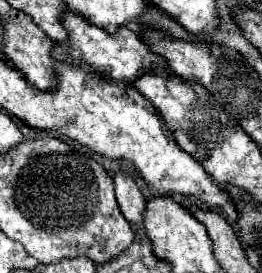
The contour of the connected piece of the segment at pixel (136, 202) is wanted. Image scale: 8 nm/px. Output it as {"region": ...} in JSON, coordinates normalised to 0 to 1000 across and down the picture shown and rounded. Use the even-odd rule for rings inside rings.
{"region":[[[450,630],[435,645],[435,681],[443,681],[443,733],[481,791],[489,813],[542,813],[542,777],[557,762],[557,733],[519,681],[511,652],[489,630]]]}

